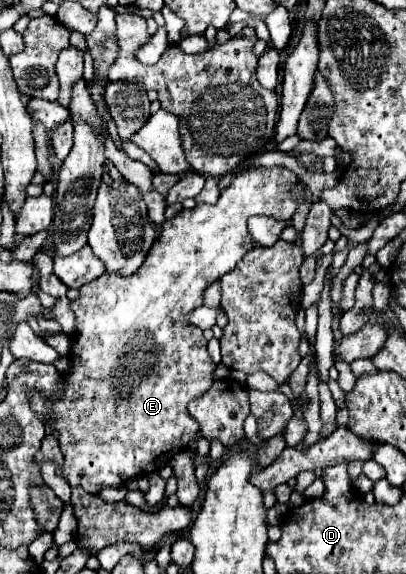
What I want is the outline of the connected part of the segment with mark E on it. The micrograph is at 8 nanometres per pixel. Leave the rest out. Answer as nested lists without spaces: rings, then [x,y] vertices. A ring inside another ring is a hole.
[[[282,166],[246,170],[220,194],[216,204],[198,204],[194,210],[184,210],[178,218],[166,220],[142,268],[132,276],[104,272],[80,288],[80,296],[70,302],[70,310],[76,316],[76,330],[70,348],[70,370],[62,376],[60,390],[50,398],[50,394],[38,388],[26,388],[36,416],[60,432],[58,442],[64,456],[62,478],[72,488],[80,486],[88,494],[100,494],[104,486],[126,486],[136,476],[158,472],[162,468],[162,456],[168,460],[190,448],[198,438],[200,426],[190,418],[186,406],[210,390],[216,364],[208,356],[202,330],[188,324],[186,316],[202,306],[204,290],[228,274],[256,246],[246,228],[250,216],[264,214],[278,220],[292,220],[298,204],[290,196],[290,190],[296,182],[298,176]]]

